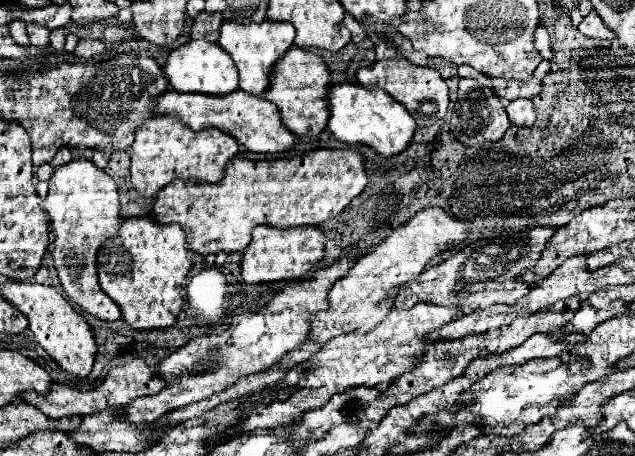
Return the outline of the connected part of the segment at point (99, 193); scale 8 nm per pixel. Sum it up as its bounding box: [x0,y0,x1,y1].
[43,159,121,321]

